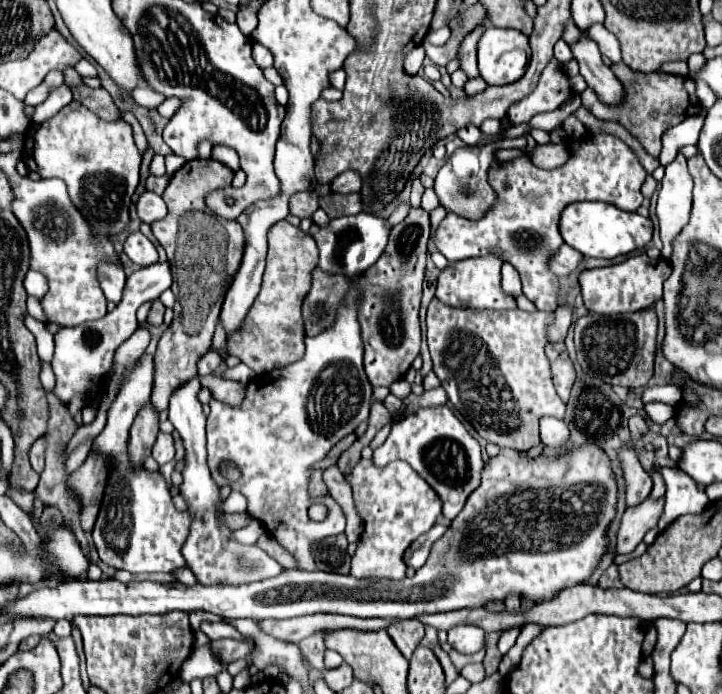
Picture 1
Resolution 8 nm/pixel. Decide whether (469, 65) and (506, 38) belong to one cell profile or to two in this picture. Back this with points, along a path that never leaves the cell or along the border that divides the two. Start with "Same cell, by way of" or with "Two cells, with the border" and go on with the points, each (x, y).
Two cells, with the border (479, 76), (479, 69), (477, 64), (478, 43), (479, 40), (482, 38), (482, 35), (491, 26)

